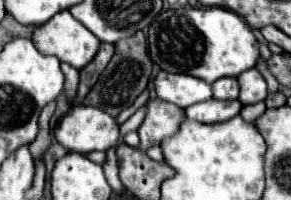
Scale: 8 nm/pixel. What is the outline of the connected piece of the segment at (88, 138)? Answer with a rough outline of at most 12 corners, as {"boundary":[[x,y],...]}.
{"boundary":[[73,106],[53,130],[71,152],[107,150],[115,118]]}

